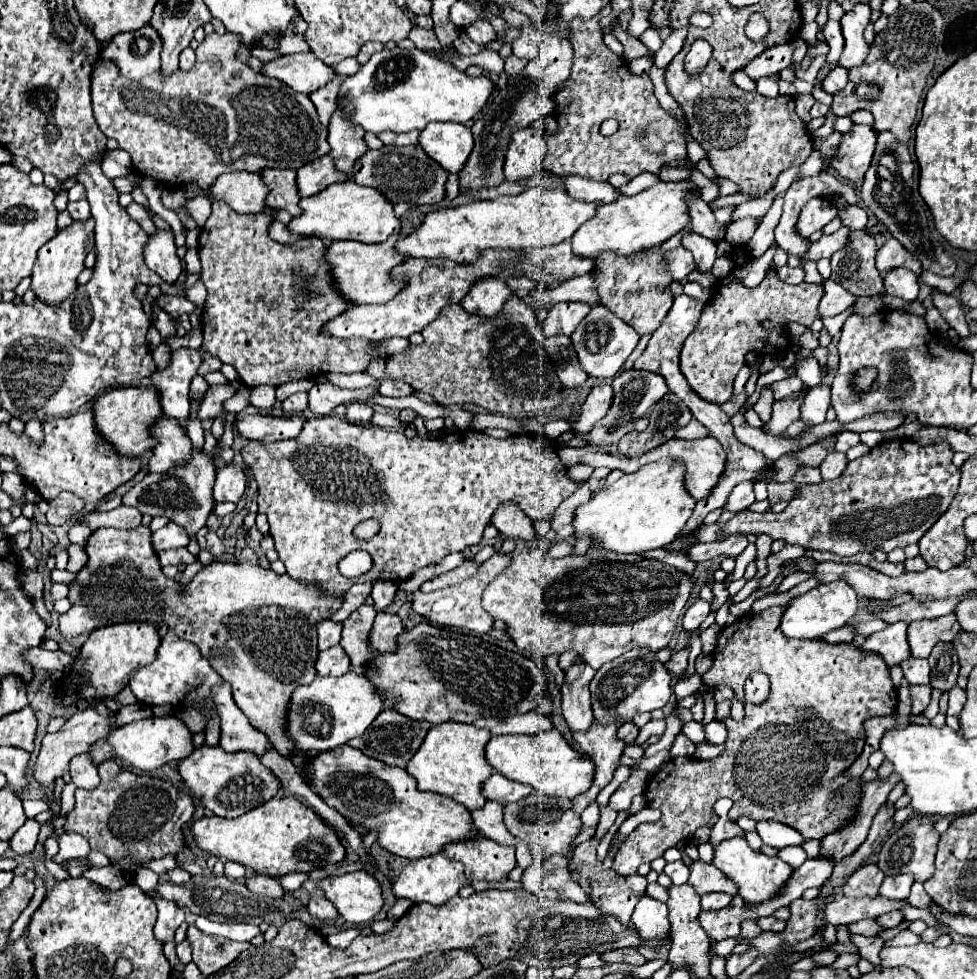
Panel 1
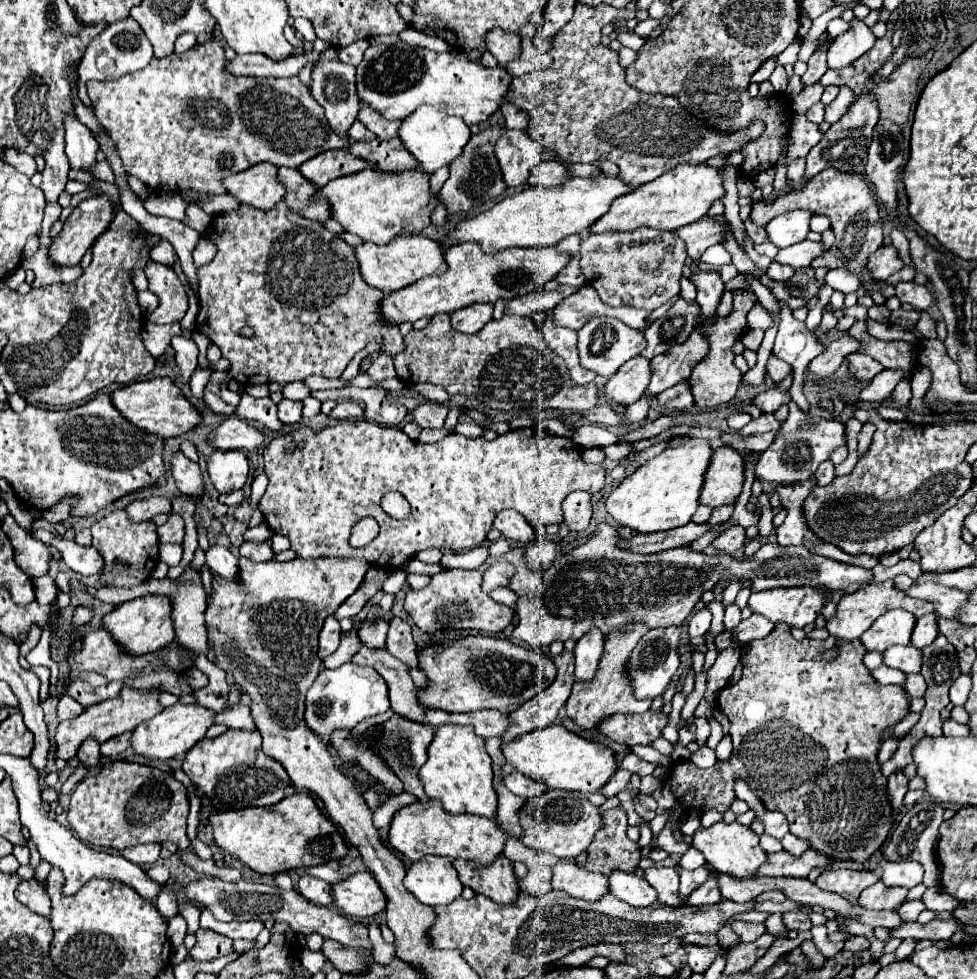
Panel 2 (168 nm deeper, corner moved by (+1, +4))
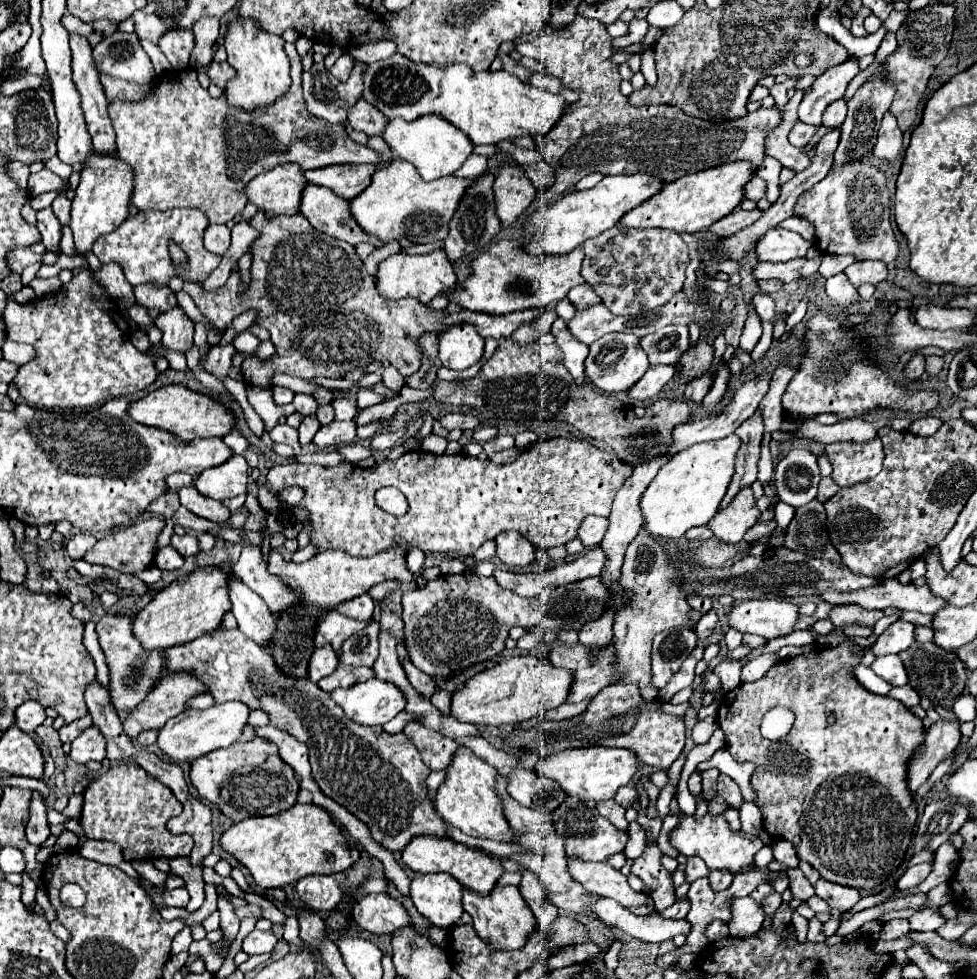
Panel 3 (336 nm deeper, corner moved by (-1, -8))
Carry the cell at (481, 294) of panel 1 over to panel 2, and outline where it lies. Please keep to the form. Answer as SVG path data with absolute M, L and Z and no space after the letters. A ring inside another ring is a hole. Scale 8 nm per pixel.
M473 304L465 310L455 310L451 314L451 324L455 330L465 334L479 332L493 318L493 304Z

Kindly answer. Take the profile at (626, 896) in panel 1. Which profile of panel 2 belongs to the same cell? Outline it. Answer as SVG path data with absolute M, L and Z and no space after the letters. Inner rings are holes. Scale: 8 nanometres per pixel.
M613 808L603 814L603 830L597 830L593 842L575 860L585 870L597 870L609 876L613 870L633 874L641 862L641 848L625 834L627 814L623 808Z

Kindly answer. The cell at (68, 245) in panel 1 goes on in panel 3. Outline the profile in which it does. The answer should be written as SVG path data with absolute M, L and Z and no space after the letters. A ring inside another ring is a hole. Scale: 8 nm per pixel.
M95 150L85 158L81 170L81 182L75 188L75 198L71 200L71 222L69 228L73 230L77 254L85 254L91 250L93 242L113 232L127 216L131 204L131 190L133 190L133 170L127 166L119 156L117 158L103 158L103 154L95 154Z

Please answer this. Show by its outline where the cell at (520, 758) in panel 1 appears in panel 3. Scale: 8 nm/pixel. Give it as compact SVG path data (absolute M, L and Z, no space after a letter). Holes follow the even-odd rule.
M577 748L577 750L563 750L557 754L547 756L539 772L543 776L553 778L569 796L581 798L581 800L609 800L615 796L615 792L621 786L627 786L637 770L641 768L639 758L635 758L633 750L627 748Z

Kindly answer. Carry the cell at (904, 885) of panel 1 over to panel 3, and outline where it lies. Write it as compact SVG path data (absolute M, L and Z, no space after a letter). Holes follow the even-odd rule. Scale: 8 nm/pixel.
M925 862L925 864L917 864L917 866L907 868L907 872L903 874L903 878L897 882L897 888L899 888L899 890L909 890L909 888L921 884L921 882L929 876L931 866L933 866L931 862Z

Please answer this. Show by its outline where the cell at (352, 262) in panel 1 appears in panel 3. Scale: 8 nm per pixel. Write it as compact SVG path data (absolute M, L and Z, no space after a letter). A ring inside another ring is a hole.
M433 250L423 256L407 256L407 254L393 254L385 262L379 264L377 272L377 290L385 298L417 298L423 304L429 304L441 292L449 292L457 282L455 270L443 250Z

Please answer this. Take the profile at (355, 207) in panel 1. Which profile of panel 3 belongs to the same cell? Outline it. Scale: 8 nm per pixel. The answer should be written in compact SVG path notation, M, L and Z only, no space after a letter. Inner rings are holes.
M393 158L387 166L375 172L371 186L349 202L351 214L367 234L379 236L383 244L405 236L413 244L445 240L449 234L449 222L459 206L459 198L463 198L465 190L473 186L475 180L477 178L445 176L425 182L411 162Z

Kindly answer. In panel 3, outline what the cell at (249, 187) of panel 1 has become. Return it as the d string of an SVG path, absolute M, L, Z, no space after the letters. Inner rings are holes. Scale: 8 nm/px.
M281 164L265 174L259 174L247 184L247 198L259 210L275 212L277 216L293 216L299 212L301 194L307 186L303 172L295 164Z

